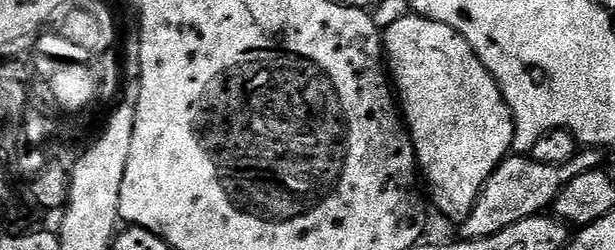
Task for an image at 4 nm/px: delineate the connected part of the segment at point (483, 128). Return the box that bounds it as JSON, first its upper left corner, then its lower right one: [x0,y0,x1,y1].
[384,16,514,222]

